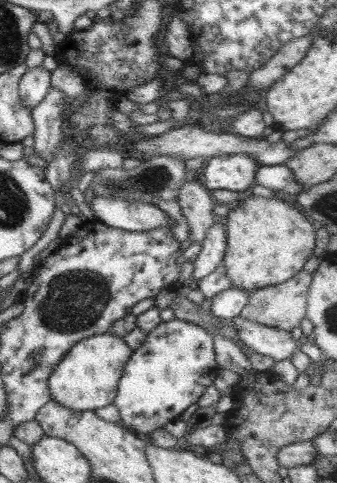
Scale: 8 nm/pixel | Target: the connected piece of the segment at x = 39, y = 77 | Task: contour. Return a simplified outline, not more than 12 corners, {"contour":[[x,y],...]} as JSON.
{"contour":[[28,69],[19,83],[20,101],[38,107],[50,91],[51,72]]}

